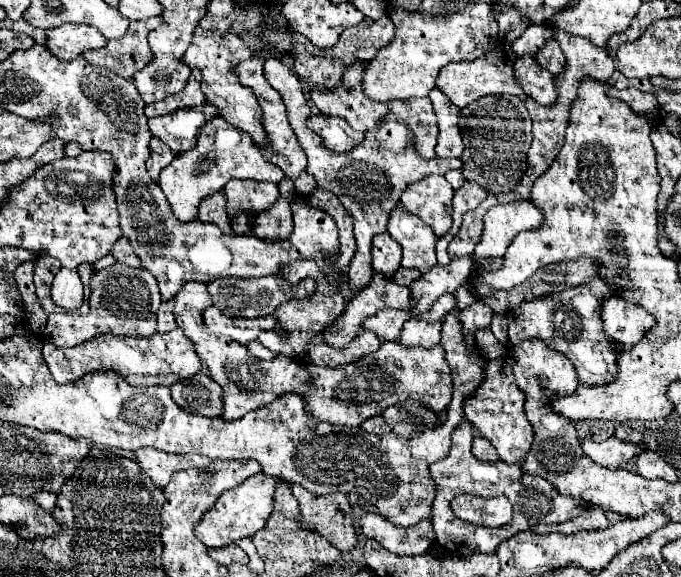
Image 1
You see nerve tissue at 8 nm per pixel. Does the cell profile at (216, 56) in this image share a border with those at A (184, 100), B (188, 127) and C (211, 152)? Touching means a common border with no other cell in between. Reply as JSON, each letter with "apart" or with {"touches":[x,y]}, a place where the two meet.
{"A":{"touches":[200,82]},"B":{"touches":[215,106]},"C":{"touches":[241,130]}}

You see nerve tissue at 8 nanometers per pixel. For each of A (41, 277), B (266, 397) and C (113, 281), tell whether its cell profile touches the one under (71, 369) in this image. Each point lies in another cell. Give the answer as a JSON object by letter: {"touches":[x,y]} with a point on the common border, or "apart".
{"A":"apart","B":{"touches":[193,343]},"C":{"touches":[96,336]}}

